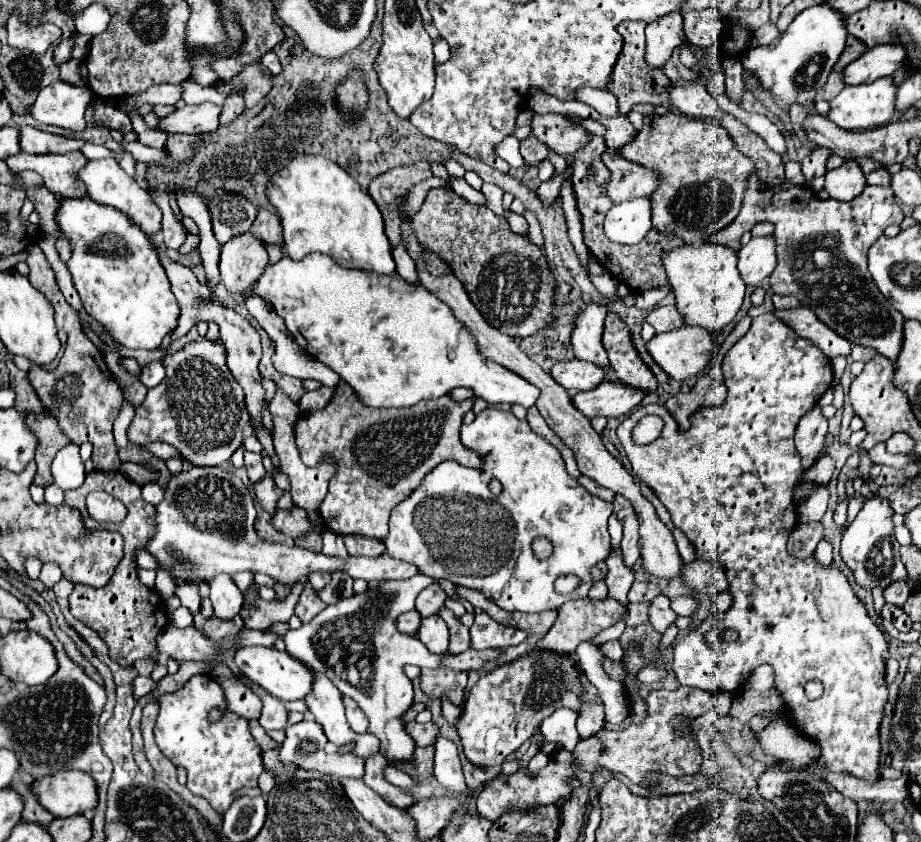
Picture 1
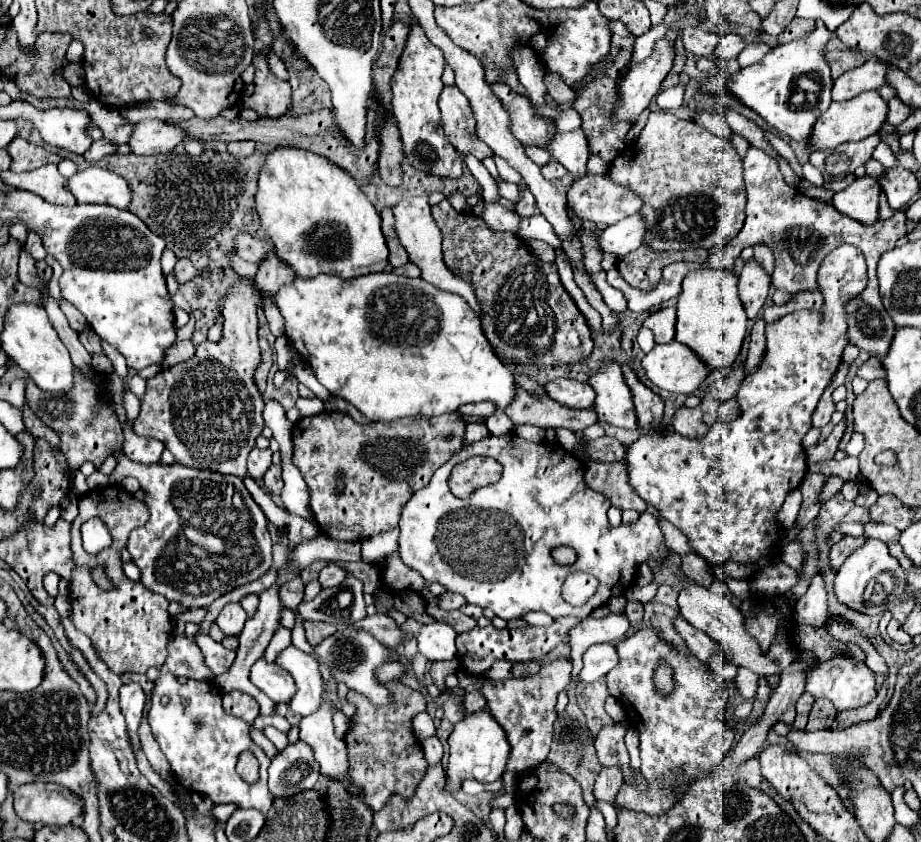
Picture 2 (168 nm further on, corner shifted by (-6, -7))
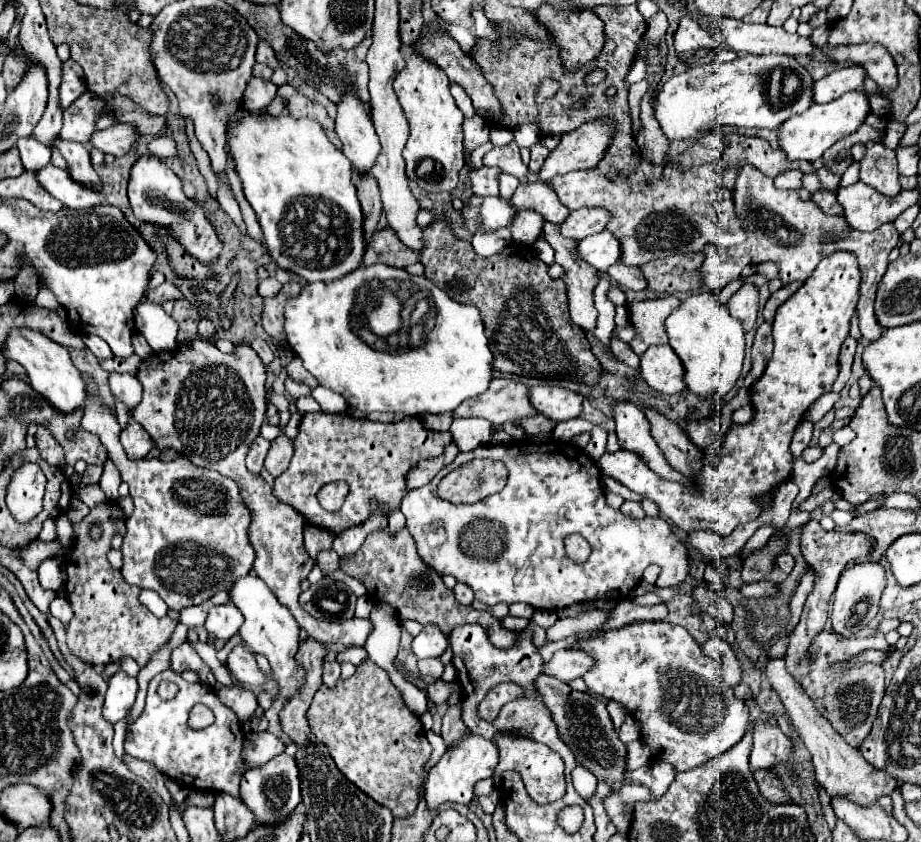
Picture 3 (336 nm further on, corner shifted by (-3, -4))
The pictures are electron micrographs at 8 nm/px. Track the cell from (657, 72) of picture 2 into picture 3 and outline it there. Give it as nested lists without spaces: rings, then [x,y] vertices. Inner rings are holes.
[[[605,118],[583,124],[571,134],[563,134],[561,142],[547,156],[543,168],[539,170],[541,182],[551,182],[559,174],[573,170],[593,168],[605,154],[605,148],[611,142],[611,122]]]

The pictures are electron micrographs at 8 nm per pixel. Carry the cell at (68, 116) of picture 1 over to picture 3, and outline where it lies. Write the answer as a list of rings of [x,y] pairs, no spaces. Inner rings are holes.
[[[57,140],[55,146],[59,148],[59,152],[63,154],[63,158],[67,160],[69,166],[69,176],[83,186],[93,186],[95,190],[101,190],[101,178],[97,176],[97,172],[91,166],[91,158],[89,152],[83,144],[77,142],[67,142],[67,140]]]

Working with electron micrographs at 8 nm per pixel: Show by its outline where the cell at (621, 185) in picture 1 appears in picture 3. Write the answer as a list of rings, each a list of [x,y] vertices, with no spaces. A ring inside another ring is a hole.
[[[581,208],[577,212],[571,212],[571,216],[561,224],[561,234],[565,238],[581,240],[591,234],[597,234],[605,230],[609,222],[609,212],[603,208]]]

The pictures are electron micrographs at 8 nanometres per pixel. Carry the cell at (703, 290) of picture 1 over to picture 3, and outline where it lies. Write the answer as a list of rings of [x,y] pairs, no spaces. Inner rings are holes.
[[[689,294],[689,298],[667,318],[667,336],[669,346],[679,356],[685,368],[685,384],[687,390],[693,392],[699,398],[725,398],[729,390],[735,386],[741,366],[743,366],[743,350],[745,350],[745,332],[737,318],[729,316],[727,306],[719,304],[719,298],[715,294]]]

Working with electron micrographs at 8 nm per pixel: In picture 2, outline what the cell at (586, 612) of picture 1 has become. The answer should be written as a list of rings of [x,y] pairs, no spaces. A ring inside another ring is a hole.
[[[558,657],[554,661],[542,663],[540,673],[522,679],[508,679],[508,681],[486,681],[482,693],[488,701],[490,713],[496,721],[506,729],[510,741],[510,759],[506,769],[512,773],[520,773],[522,769],[536,765],[546,759],[554,735],[554,721],[556,721],[556,697],[564,691],[570,683],[572,661],[568,657]]]

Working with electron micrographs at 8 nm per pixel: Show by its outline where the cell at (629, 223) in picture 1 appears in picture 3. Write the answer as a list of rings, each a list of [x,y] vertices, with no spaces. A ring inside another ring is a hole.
[[[609,230],[583,238],[577,244],[577,250],[581,254],[581,260],[585,260],[587,264],[591,264],[593,268],[603,270],[603,272],[609,266],[613,266],[615,262],[619,262],[619,256],[621,256],[621,246]]]

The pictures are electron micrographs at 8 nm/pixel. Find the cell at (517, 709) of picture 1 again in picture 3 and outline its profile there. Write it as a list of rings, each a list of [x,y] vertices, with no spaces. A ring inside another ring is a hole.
[[[467,734],[467,738],[463,738],[459,742],[459,746],[449,748],[441,756],[441,760],[429,770],[427,780],[425,780],[425,802],[427,802],[429,810],[435,810],[443,802],[457,802],[457,804],[469,806],[469,802],[475,798],[475,794],[473,794],[475,782],[493,776],[497,762],[499,762],[499,754],[497,754],[497,748],[493,746],[493,742],[489,742],[477,734]]]

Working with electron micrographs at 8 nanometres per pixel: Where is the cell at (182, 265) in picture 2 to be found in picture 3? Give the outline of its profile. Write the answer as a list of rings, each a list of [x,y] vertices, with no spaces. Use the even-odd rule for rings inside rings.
[[[163,282],[161,286],[157,286],[153,292],[149,292],[145,296],[145,302],[153,302],[153,304],[163,304],[167,300],[181,300],[183,294],[171,284],[171,282]]]

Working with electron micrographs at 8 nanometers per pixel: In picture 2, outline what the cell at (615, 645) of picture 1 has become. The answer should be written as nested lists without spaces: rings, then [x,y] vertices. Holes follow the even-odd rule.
[[[610,643],[604,645],[592,645],[584,653],[584,669],[580,671],[580,681],[590,683],[606,675],[610,669],[618,665],[618,653],[616,647]]]

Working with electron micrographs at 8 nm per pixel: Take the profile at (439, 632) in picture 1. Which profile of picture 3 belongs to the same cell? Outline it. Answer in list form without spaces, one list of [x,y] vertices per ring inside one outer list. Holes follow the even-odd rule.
[[[423,626],[421,634],[413,640],[413,652],[417,658],[441,656],[447,648],[447,636],[437,626]]]

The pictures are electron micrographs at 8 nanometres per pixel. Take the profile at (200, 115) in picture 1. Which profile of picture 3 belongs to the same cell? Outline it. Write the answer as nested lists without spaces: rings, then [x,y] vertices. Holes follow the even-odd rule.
[[[121,124],[121,126],[111,126],[107,130],[101,130],[101,132],[93,132],[89,142],[93,148],[101,150],[103,154],[113,154],[115,158],[119,158],[131,148],[131,144],[137,138],[139,134],[135,132],[133,126]]]

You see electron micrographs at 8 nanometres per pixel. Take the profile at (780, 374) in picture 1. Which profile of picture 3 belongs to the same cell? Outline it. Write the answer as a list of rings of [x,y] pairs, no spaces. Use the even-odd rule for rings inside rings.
[[[833,252],[827,258],[823,258],[823,262],[817,264],[813,274],[805,280],[805,284],[777,308],[773,322],[775,350],[763,376],[751,386],[751,404],[755,408],[755,418],[743,426],[733,424],[723,444],[719,446],[711,444],[709,448],[703,448],[703,468],[699,470],[699,476],[691,480],[691,484],[699,490],[699,494],[693,494],[693,490],[683,490],[683,486],[677,482],[667,482],[659,478],[651,468],[645,468],[645,462],[637,454],[627,450],[617,450],[613,454],[605,452],[597,462],[601,474],[615,478],[629,490],[657,502],[661,514],[687,534],[695,530],[709,530],[719,536],[729,536],[739,524],[755,520],[761,514],[761,506],[757,504],[757,498],[791,478],[793,456],[789,452],[789,444],[793,430],[801,422],[807,408],[821,394],[831,392],[831,386],[839,374],[837,356],[843,340],[849,336],[849,320],[857,308],[857,298],[859,298],[859,282],[861,282],[861,272],[857,266],[857,258],[851,252]]]

